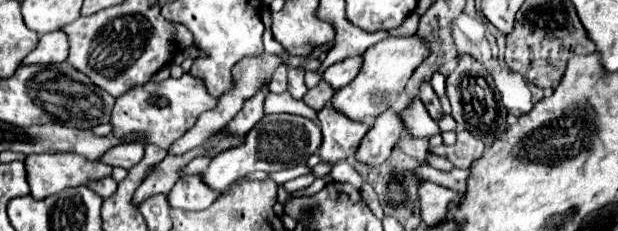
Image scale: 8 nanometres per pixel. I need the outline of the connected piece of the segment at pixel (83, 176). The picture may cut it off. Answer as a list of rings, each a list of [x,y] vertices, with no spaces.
[[[46,153],[46,155],[28,155],[24,159],[26,165],[26,175],[28,175],[28,185],[30,193],[34,199],[44,199],[48,195],[54,195],[66,187],[78,187],[84,185],[86,181],[102,179],[106,175],[112,175],[112,167],[104,165],[102,161],[90,161],[80,155],[72,153]]]

